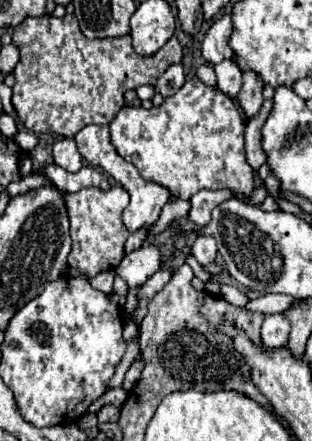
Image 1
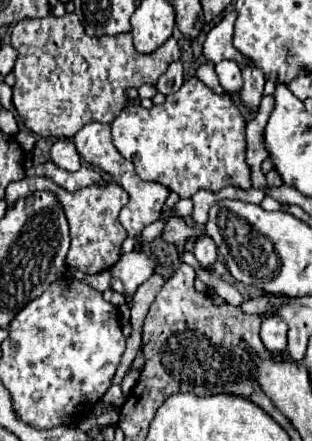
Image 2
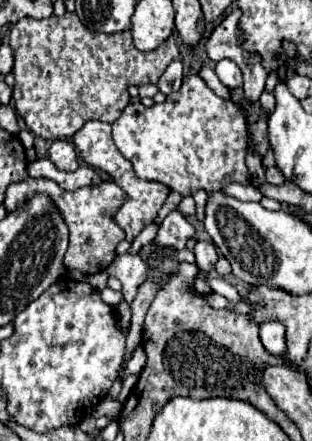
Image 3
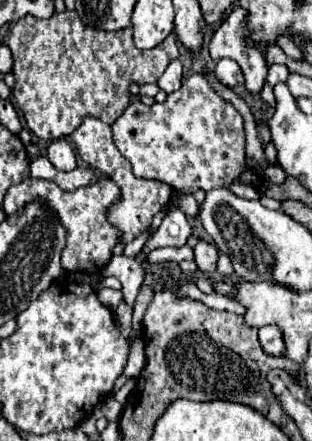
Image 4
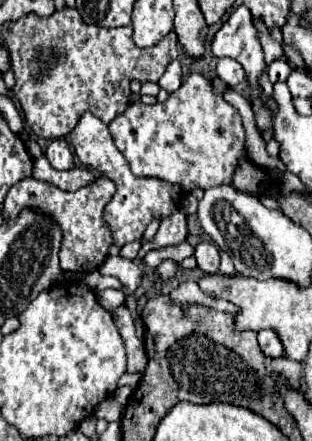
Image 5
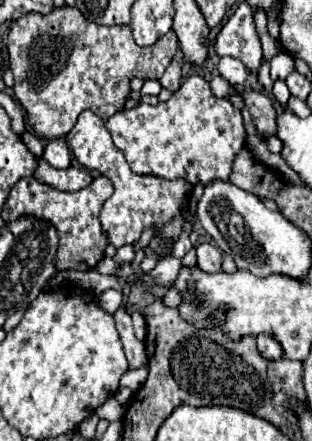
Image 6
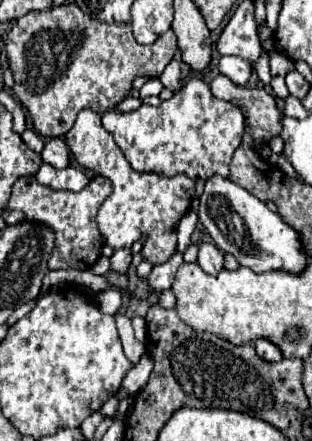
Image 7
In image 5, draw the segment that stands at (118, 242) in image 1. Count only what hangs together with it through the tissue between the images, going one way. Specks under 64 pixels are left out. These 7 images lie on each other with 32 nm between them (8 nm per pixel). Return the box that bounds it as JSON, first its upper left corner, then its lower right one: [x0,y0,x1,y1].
[2,176,116,272]

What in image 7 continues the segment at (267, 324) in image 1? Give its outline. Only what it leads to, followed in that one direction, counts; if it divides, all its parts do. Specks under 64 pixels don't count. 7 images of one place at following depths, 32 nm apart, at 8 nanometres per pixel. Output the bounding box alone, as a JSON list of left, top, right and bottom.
[256,338,282,362]

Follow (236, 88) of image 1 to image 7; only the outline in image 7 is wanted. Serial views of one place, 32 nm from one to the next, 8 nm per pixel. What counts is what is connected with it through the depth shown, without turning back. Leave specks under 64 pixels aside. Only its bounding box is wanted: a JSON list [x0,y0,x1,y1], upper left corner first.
[218,56,252,86]

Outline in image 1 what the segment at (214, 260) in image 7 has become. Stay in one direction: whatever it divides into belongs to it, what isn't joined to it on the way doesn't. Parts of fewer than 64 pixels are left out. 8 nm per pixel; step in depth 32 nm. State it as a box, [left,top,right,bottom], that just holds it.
[192,236,216,264]

